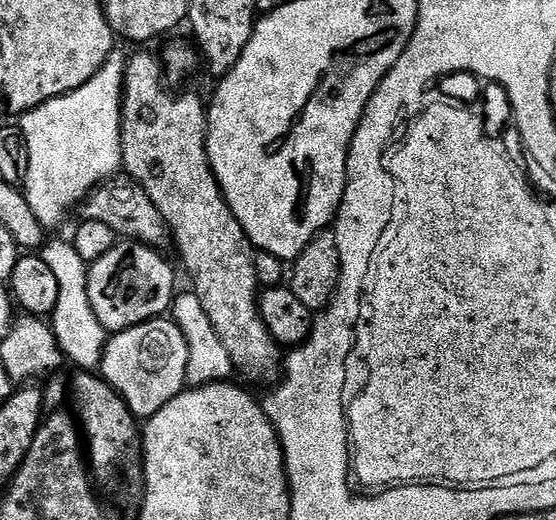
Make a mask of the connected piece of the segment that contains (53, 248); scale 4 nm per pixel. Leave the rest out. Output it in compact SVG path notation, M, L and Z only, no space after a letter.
M47 239L40 254L44 262L52 266L52 274L56 274L56 283L60 285L60 299L56 301L56 310L52 317L54 339L58 342L58 348L63 357L69 363L71 360L78 370L97 369L102 363L102 352L106 349L108 333L104 326L100 326L100 318L96 318L90 305L83 261L75 257L74 246L69 239Z

